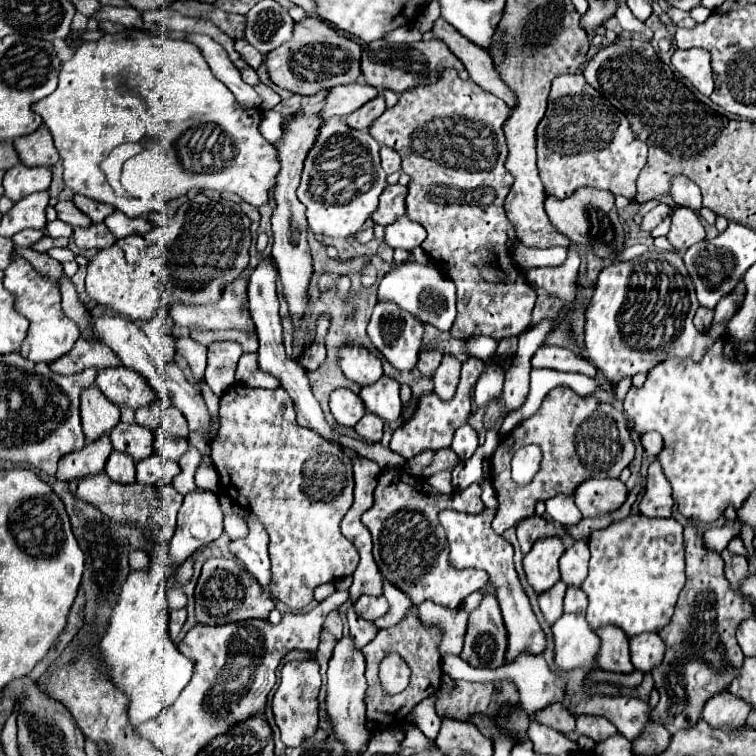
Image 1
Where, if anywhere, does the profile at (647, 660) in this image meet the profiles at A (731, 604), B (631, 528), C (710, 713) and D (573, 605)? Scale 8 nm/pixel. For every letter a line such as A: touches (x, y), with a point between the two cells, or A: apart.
A: touches (663, 653)
B: touches (643, 633)
C: apart
D: apart

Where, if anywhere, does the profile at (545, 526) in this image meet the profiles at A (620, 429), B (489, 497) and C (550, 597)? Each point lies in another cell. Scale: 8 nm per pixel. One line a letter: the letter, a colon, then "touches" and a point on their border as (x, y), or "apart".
A: touches (524, 518)
B: apart
C: apart

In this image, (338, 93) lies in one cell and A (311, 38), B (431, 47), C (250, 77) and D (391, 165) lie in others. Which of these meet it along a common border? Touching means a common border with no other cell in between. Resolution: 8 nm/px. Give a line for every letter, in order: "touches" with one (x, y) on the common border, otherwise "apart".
A: touches (341, 84)
B: touches (374, 87)
C: apart
D: apart

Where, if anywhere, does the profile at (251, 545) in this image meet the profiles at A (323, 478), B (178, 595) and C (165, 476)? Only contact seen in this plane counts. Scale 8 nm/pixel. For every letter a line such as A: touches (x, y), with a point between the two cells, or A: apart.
A: touches (267, 543)
B: apart
C: apart

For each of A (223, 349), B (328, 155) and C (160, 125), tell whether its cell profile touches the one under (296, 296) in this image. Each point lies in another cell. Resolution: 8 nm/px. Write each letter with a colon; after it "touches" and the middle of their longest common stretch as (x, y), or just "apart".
A: apart
B: touches (301, 175)
C: touches (278, 163)

